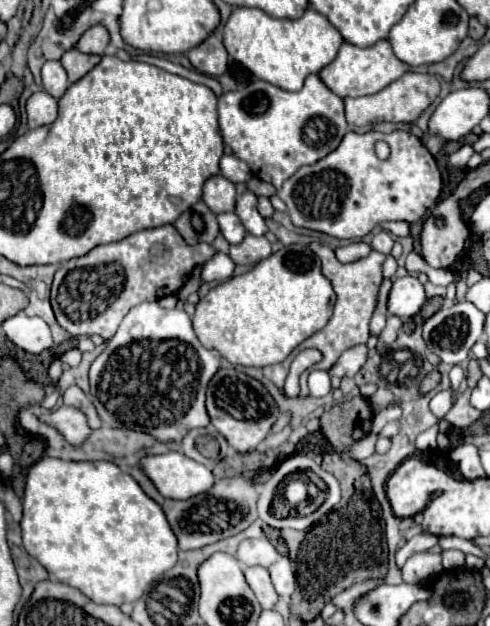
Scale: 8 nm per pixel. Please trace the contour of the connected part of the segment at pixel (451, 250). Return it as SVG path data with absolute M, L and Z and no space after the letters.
M440 200L422 226L422 258L432 268L452 266L460 256L468 234L470 230L460 216L458 200Z

